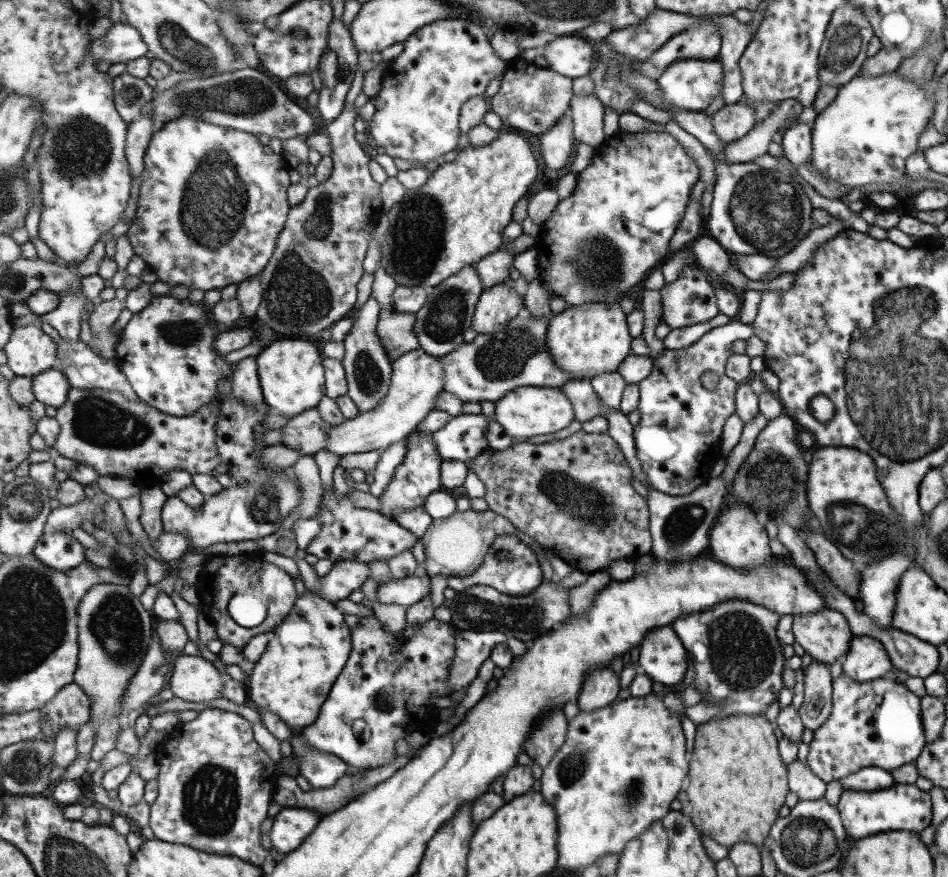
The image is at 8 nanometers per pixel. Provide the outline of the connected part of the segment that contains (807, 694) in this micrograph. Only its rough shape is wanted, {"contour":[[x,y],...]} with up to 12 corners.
{"contour":[[812,660],[804,668],[804,728],[815,730],[831,710],[829,666]]}

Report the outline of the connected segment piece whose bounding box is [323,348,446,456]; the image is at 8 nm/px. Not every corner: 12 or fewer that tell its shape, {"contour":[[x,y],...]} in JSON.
{"contour":[[443,357],[392,363],[379,406],[333,426],[323,451],[345,456],[412,435],[446,390]]}

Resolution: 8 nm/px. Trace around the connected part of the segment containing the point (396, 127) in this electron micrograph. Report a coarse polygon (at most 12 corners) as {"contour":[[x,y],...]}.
{"contour":[[436,20],[384,71],[370,134],[434,166],[508,61]]}

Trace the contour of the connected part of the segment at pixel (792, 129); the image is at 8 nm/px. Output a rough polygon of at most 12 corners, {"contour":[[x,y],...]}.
{"contour":[[810,123],[781,132],[782,154],[794,166],[810,162]]}

